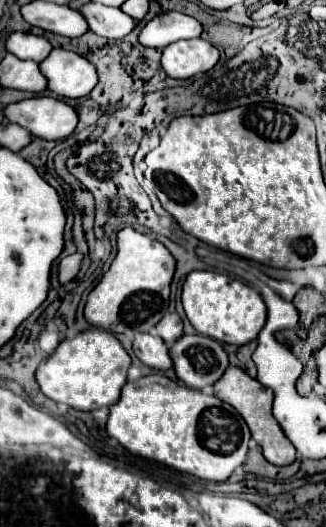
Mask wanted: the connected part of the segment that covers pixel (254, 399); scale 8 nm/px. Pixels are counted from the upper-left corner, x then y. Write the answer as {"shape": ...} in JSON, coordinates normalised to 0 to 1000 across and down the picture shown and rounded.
{"shape":[[[699,696],[699,708],[687,708],[663,727],[656,727],[656,750],[669,757],[681,757],[687,765],[712,769],[755,799],[773,833],[804,848],[810,867],[834,879],[834,882],[890,882],[908,871],[908,852],[896,848],[896,841],[877,833],[871,818],[859,814],[853,799],[834,787],[834,742],[804,734],[785,719],[773,719],[748,700],[736,696]]]}

